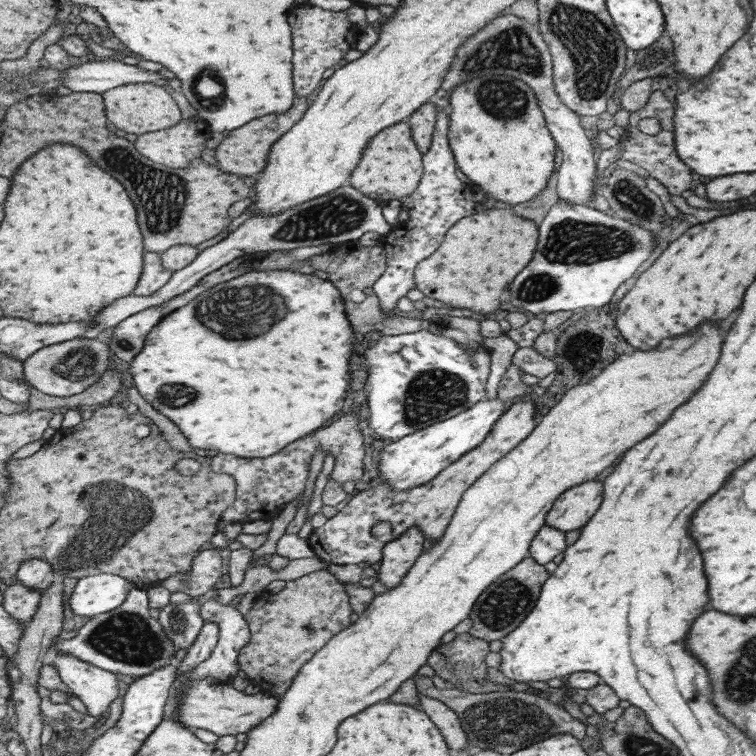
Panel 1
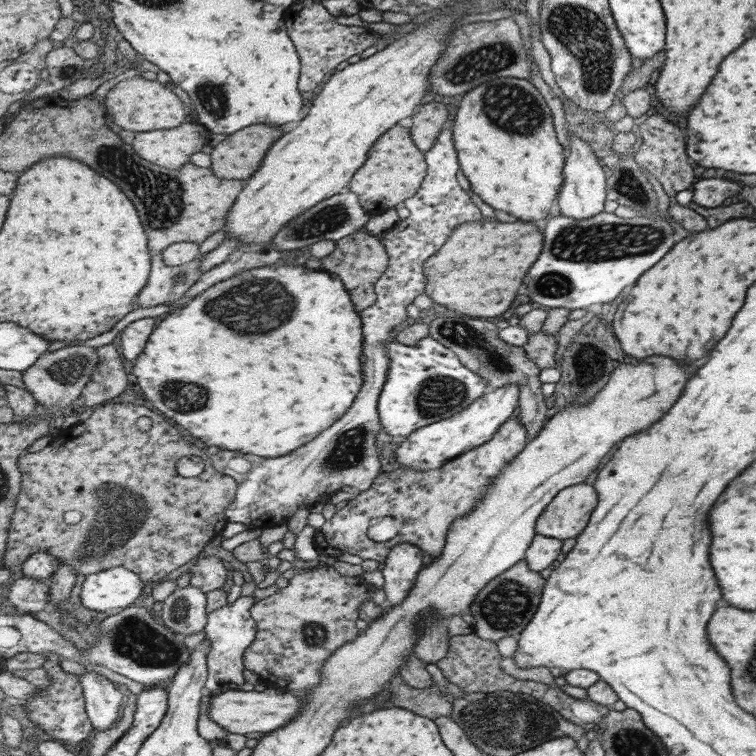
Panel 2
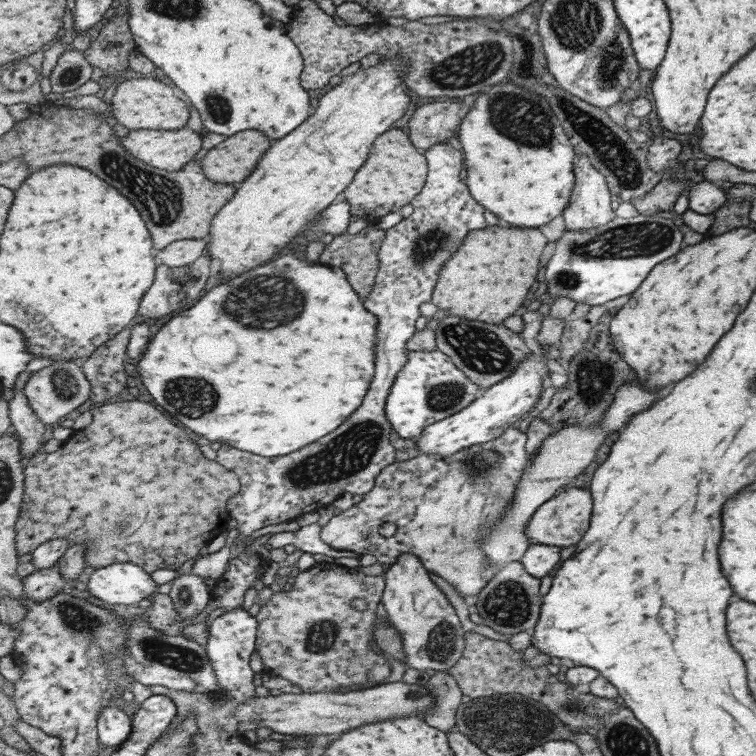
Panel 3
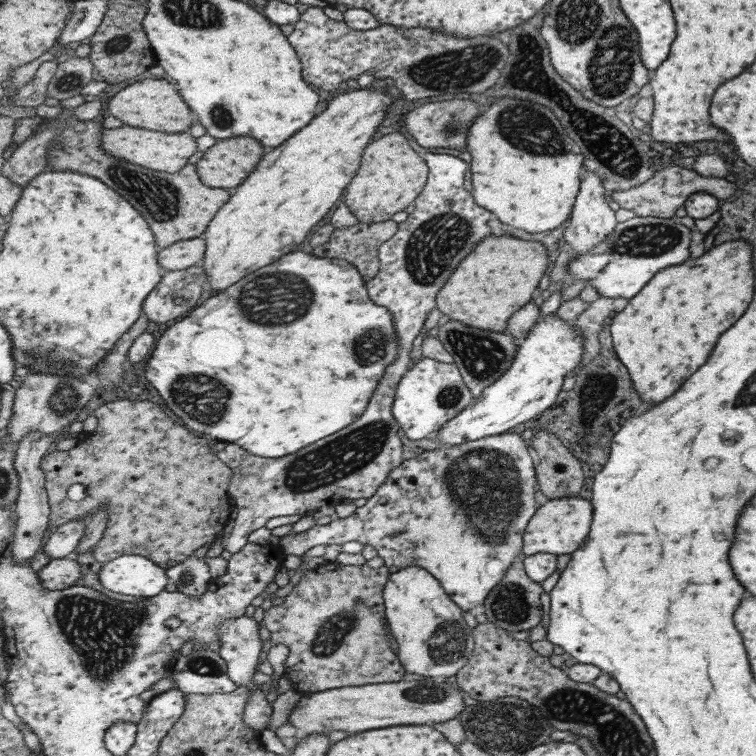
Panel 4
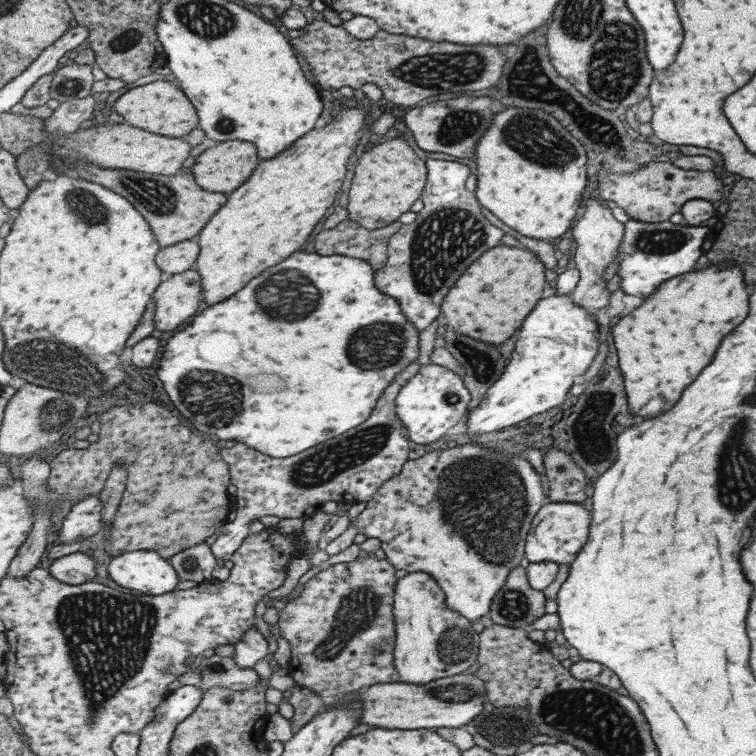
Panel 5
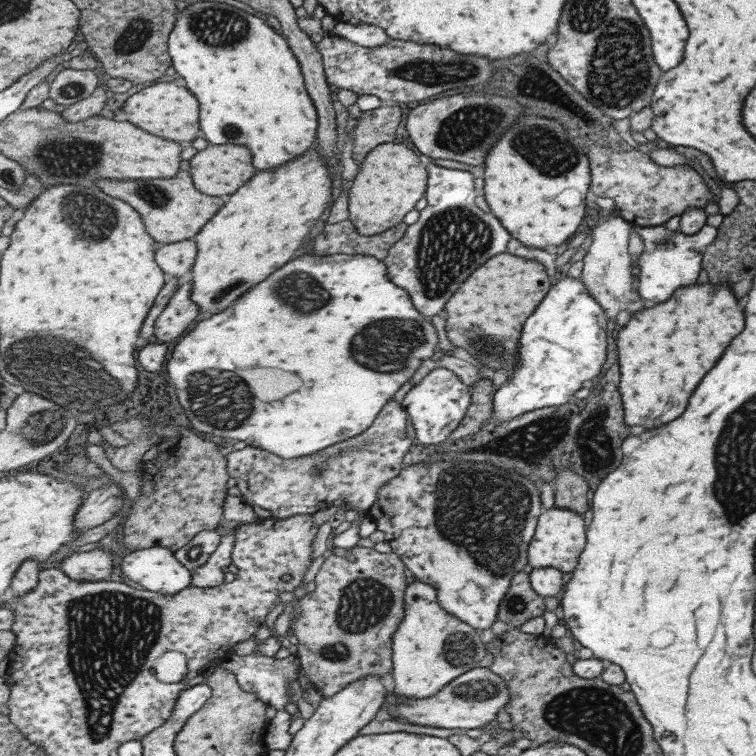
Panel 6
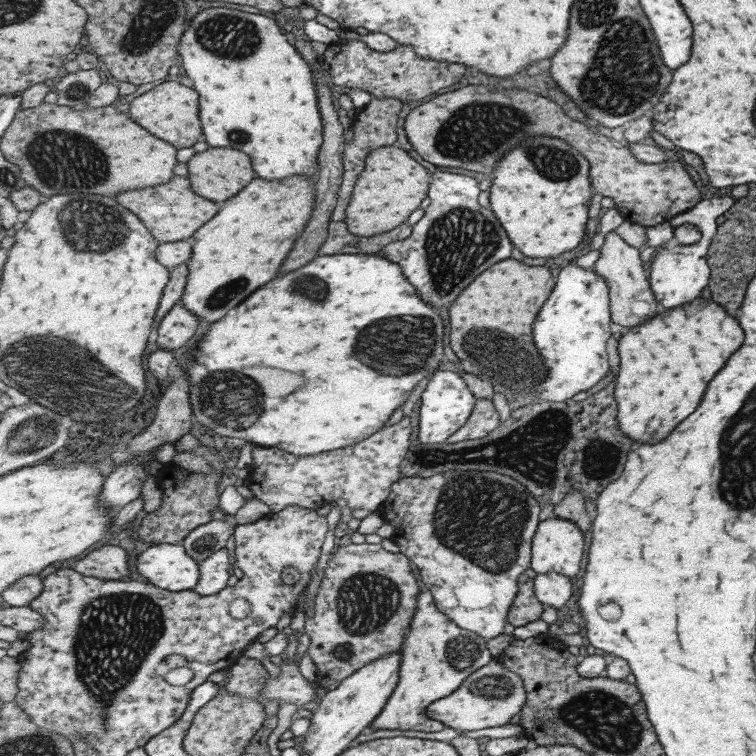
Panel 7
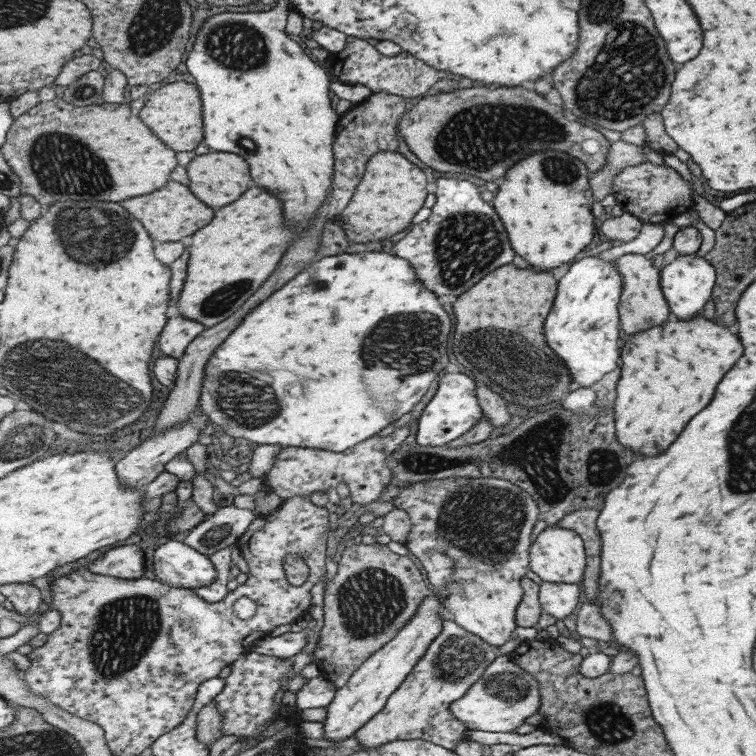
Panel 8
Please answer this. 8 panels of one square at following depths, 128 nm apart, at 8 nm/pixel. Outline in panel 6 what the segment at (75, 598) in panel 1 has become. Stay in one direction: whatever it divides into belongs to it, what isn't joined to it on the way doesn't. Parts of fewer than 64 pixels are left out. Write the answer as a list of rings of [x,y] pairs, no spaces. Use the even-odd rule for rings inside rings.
[[[157,546],[122,558],[120,570],[144,589],[161,594],[177,594],[193,586],[193,574],[171,548]]]

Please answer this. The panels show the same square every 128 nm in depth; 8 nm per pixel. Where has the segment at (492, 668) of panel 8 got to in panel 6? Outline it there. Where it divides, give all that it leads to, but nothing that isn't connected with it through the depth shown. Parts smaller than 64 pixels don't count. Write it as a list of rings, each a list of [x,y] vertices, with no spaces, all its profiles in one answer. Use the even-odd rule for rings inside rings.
[[[490,666],[477,667],[466,672],[460,679],[453,681],[437,696],[421,699],[405,699],[405,702],[397,702],[397,696],[390,695],[382,711],[383,718],[391,714],[391,718],[401,718],[411,724],[421,726],[435,726],[435,728],[449,728],[464,730],[470,728],[481,728],[492,723],[497,718],[501,708],[506,710],[509,706],[509,681],[498,676]]]

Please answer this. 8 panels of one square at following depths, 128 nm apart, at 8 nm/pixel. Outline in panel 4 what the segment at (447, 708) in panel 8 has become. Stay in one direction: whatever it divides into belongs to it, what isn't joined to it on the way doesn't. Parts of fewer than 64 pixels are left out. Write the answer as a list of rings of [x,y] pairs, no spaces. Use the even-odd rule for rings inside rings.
[[[420,566],[393,573],[384,588],[388,626],[398,643],[398,656],[409,676],[439,678],[456,676],[475,650],[473,628],[463,621],[463,609],[437,577]]]

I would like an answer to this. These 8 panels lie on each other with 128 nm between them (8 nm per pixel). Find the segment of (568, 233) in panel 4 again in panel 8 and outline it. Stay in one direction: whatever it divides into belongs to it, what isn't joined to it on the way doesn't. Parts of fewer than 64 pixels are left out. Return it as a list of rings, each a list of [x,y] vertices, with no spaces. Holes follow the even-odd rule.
[[[623,254],[613,260],[612,265],[621,277],[621,294],[617,303],[619,329],[625,334],[632,335],[641,331],[661,326],[672,318],[660,289],[660,270],[653,267],[650,260],[642,254]]]

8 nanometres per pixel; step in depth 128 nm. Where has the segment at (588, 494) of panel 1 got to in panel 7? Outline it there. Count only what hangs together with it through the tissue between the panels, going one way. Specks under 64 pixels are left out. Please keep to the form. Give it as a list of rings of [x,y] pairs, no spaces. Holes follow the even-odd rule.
[[[559,517],[540,522],[532,542],[532,568],[537,574],[556,572],[572,579],[581,566],[583,536],[578,526]]]

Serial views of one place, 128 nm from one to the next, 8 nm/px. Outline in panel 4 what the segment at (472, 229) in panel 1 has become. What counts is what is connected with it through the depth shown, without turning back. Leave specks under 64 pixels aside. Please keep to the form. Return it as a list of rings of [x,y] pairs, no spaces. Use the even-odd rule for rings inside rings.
[[[489,236],[489,240],[483,240],[477,246],[477,252],[469,254],[467,260],[461,262],[461,268],[453,274],[453,280],[445,284],[441,296],[436,298],[437,308],[442,314],[477,330],[505,334],[509,318],[531,302],[535,288],[550,268],[547,248],[541,242]]]

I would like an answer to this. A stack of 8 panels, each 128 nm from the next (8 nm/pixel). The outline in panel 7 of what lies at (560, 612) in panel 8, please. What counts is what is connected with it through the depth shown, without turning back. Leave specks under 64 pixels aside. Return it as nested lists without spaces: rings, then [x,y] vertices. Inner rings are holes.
[[[556,572],[537,574],[536,595],[546,606],[552,606],[556,610],[563,606],[571,596],[570,579]]]

